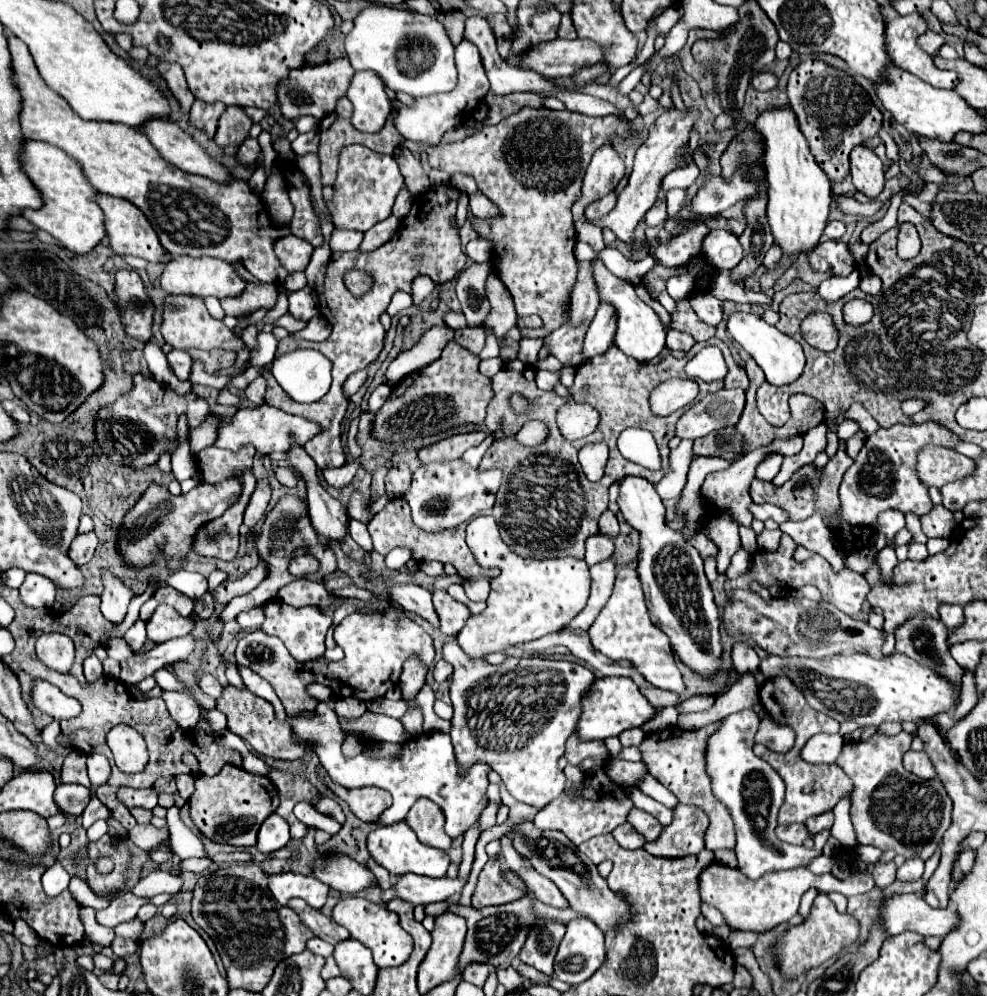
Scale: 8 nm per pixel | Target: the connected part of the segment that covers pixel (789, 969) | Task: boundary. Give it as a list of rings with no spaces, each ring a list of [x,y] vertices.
[[[819,894],[813,902],[811,916],[803,924],[789,928],[785,932],[779,948],[777,948],[777,958],[781,962],[781,972],[785,976],[799,976],[805,970],[811,970],[811,968],[823,964],[831,956],[841,954],[845,950],[845,946],[851,946],[851,944],[857,942],[857,936],[859,936],[857,920],[851,918],[849,914],[839,914],[835,910],[835,906],[831,904],[829,896]]]

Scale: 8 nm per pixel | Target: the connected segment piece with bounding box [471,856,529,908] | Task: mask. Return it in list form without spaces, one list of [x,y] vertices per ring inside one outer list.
[[[489,858],[485,868],[479,874],[479,882],[473,890],[471,896],[471,906],[473,908],[483,908],[483,906],[495,906],[495,904],[507,904],[513,900],[519,900],[529,894],[527,888],[517,888],[509,884],[503,876],[503,864],[499,858]]]

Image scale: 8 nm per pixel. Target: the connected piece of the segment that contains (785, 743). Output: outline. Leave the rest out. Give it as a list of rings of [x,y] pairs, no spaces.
[[[767,712],[759,724],[755,744],[763,744],[773,752],[789,752],[795,744],[795,732],[789,726],[777,724]]]

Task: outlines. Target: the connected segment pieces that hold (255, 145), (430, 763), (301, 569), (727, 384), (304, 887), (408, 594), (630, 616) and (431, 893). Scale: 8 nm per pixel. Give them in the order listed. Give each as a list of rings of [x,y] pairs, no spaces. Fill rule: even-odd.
[[[247,138],[247,140],[241,144],[239,152],[237,152],[237,160],[243,162],[243,164],[251,164],[251,162],[255,162],[259,156],[261,156],[261,150],[259,150],[259,142],[257,142],[255,138]]]
[[[321,700],[313,710],[313,718],[297,718],[293,720],[293,742],[301,746],[309,746],[317,756],[321,766],[329,772],[329,776],[345,786],[345,788],[359,788],[359,786],[377,786],[387,790],[393,796],[391,808],[381,816],[381,824],[395,824],[405,818],[409,808],[419,798],[429,798],[443,810],[447,822],[445,832],[455,838],[463,834],[471,824],[475,824],[481,816],[481,802],[485,798],[489,780],[487,772],[491,770],[487,764],[473,764],[469,772],[461,772],[457,768],[457,760],[453,756],[453,744],[447,734],[441,732],[425,732],[417,738],[405,742],[401,752],[393,758],[367,758],[363,754],[355,758],[345,758],[341,752],[341,734],[337,722],[329,722],[335,716],[335,704]],[[337,726],[337,728],[331,728]]]
[[[305,556],[305,558],[295,558],[295,562],[293,562],[291,568],[289,568],[289,572],[295,574],[295,576],[309,574],[309,572],[313,572],[313,570],[317,570],[317,560],[311,560],[309,556]]]
[[[713,338],[711,340],[711,344],[713,346],[719,346],[721,350],[723,350],[723,356],[727,366],[729,366],[729,371],[727,376],[724,378],[724,388],[747,388],[749,386],[749,380],[747,380],[747,374],[743,372],[743,370],[739,370],[739,366],[733,358],[731,358],[731,352],[729,352],[729,348],[727,348],[727,344],[723,344],[721,340],[717,340],[717,338]]]
[[[297,872],[271,874],[269,876],[269,890],[273,892],[275,900],[283,906],[287,906],[287,902],[291,898],[303,898],[305,902],[309,902],[317,910],[321,910],[325,906],[325,900],[329,894],[327,884],[323,884],[315,876],[303,876]]]
[[[393,584],[389,588],[389,596],[393,596],[393,600],[403,610],[413,612],[413,614],[421,616],[423,620],[427,620],[433,628],[439,628],[439,618],[433,610],[429,590],[423,590],[421,586],[415,586],[415,584]]]
[[[623,566],[617,572],[613,594],[611,594],[609,602],[605,604],[605,608],[601,610],[601,614],[597,616],[597,620],[593,622],[593,626],[589,628],[589,638],[591,638],[593,648],[599,650],[601,654],[605,654],[607,658],[633,662],[637,672],[643,674],[643,678],[647,682],[651,682],[653,686],[657,686],[661,690],[671,690],[677,694],[685,692],[685,684],[679,674],[675,656],[671,652],[669,638],[649,620],[647,606],[643,600],[643,590],[641,590],[635,568]]]
[[[417,874],[399,876],[397,884],[393,886],[397,890],[397,896],[413,906],[419,904],[431,904],[431,902],[445,902],[457,894],[461,894],[465,886],[463,878],[425,878]]]

